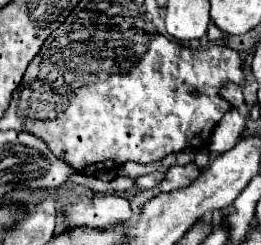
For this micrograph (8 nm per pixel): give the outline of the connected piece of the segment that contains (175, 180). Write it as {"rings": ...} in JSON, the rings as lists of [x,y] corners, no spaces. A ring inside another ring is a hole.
{"rings":[[[193,162],[185,164],[185,166],[173,166],[165,180],[159,184],[159,190],[161,192],[173,192],[173,188],[187,188],[189,182],[193,182],[197,178],[197,168]]]}

